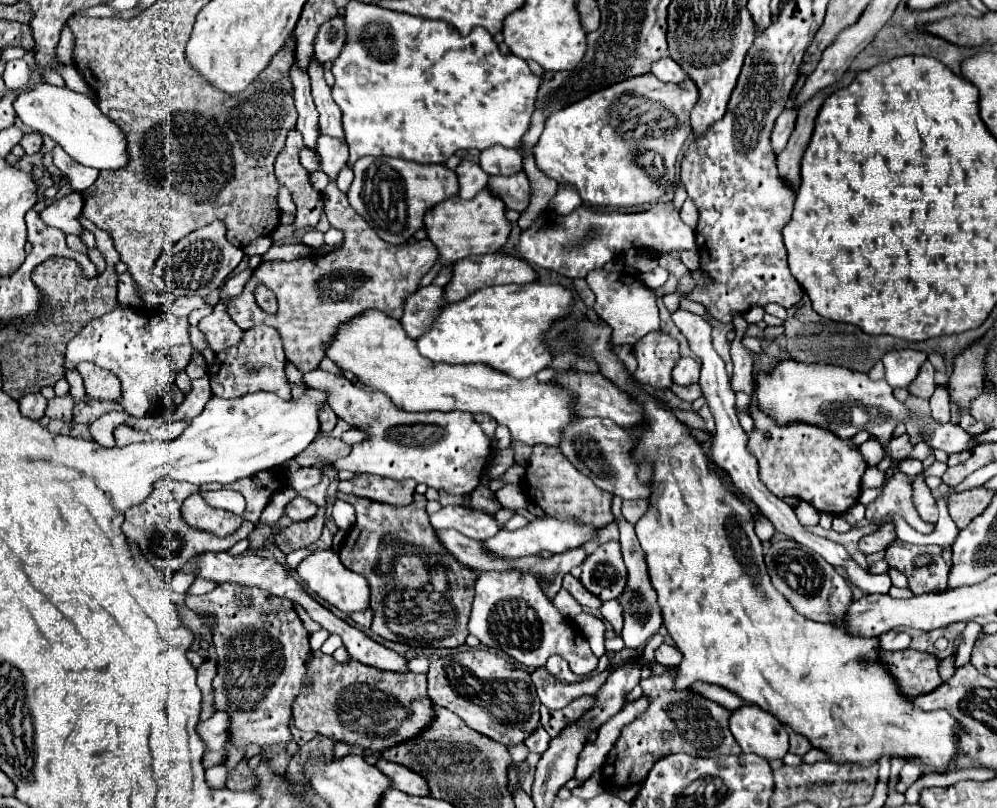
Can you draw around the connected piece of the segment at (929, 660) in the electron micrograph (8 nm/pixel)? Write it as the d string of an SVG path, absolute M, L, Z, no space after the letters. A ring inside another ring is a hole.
M915 649L881 651L881 659L889 665L891 675L909 699L931 693L943 683L939 675L939 657L935 653L921 653Z

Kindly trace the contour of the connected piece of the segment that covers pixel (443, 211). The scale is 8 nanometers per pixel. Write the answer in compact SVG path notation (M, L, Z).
M483 189L469 201L463 201L461 197L451 197L451 199L441 201L435 209L431 209L425 215L425 229L427 229L429 239L439 249L439 261L421 279L421 285L417 289L431 285L433 279L437 277L439 269L449 261L455 263L469 255L497 253L507 243L507 237L511 233L511 223L505 217L505 203L499 197L493 197L493 193L489 193L489 189Z

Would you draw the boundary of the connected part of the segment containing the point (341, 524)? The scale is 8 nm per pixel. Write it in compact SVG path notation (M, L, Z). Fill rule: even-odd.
M339 499L333 505L332 518L339 529L348 531L353 527L353 521L355 521L355 509L351 503L345 503Z

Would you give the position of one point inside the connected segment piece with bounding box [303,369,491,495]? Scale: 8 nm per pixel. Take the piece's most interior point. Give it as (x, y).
(447, 451)

